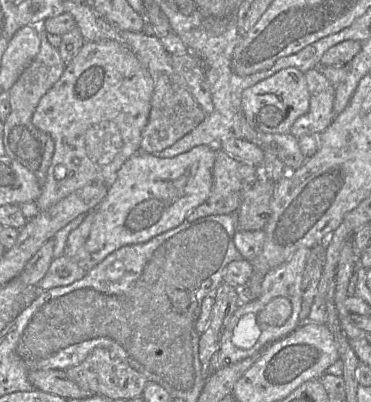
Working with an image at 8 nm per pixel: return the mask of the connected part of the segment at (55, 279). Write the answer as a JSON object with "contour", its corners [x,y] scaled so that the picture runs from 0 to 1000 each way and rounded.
{"contour":[[[167,634],[140,647],[124,684],[100,714],[105,724],[124,724],[156,711],[181,711],[224,692],[232,679],[202,649]]]}

